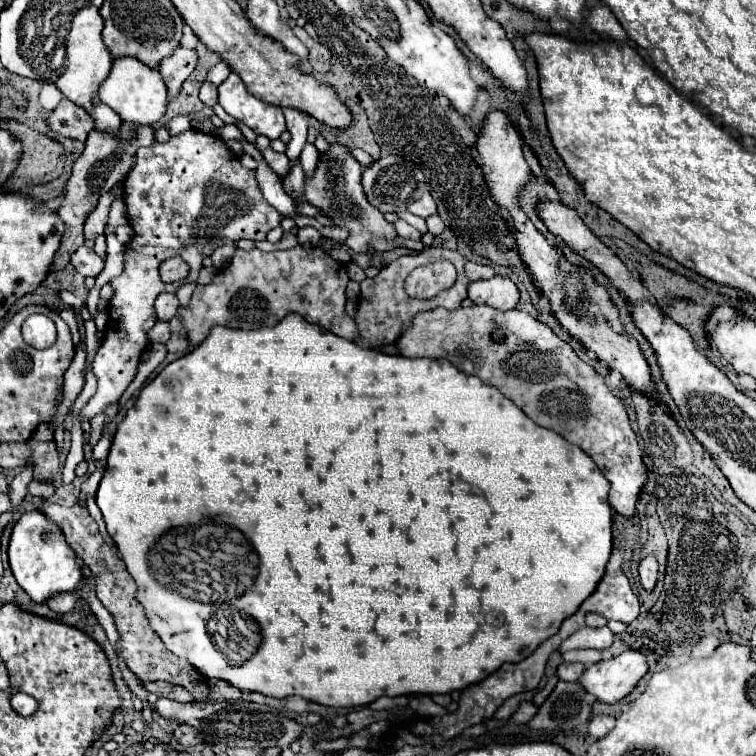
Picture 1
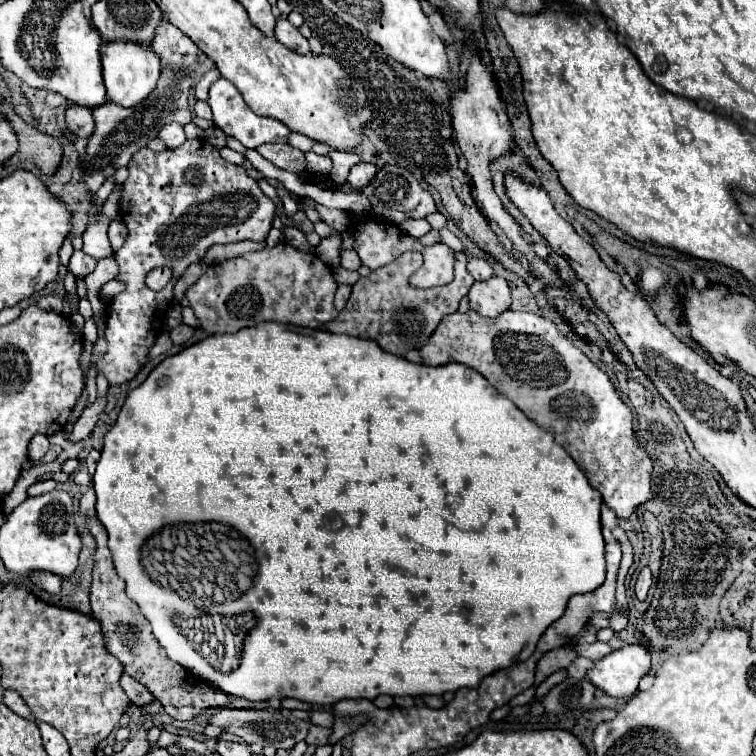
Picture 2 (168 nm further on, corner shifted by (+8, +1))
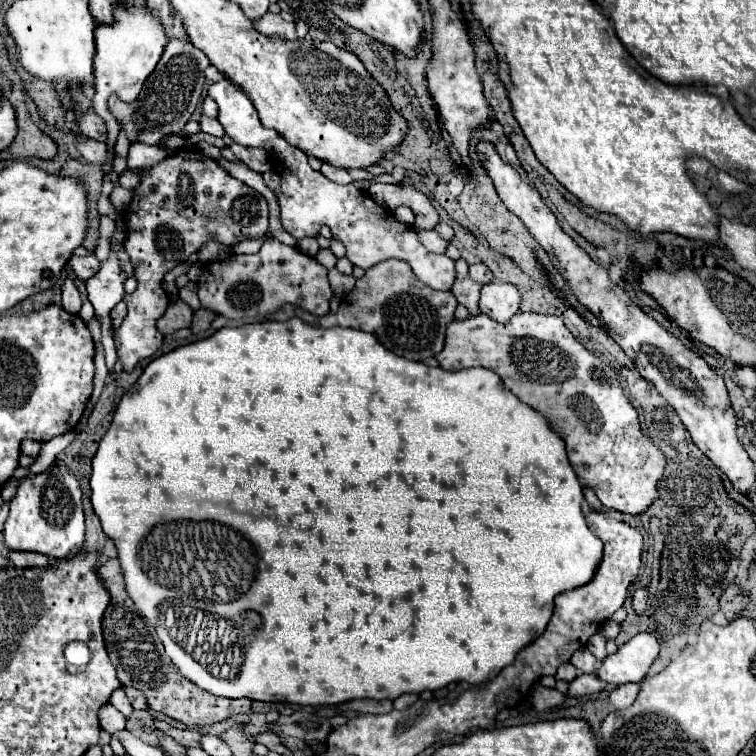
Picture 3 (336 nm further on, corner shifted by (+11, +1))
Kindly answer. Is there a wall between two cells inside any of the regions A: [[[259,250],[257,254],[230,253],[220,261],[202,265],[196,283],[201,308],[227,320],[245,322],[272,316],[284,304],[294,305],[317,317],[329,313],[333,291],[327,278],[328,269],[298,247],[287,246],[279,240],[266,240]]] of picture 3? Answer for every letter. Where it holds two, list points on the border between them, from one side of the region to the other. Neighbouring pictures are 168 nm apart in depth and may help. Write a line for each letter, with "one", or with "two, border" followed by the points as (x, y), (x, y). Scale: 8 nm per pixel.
A: one

